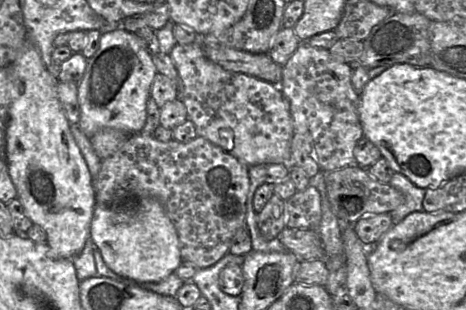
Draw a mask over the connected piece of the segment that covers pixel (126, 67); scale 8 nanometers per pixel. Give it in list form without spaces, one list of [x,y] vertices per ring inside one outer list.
[[[123,28],[105,29],[99,48],[88,59],[82,80],[78,84],[80,130],[91,138],[103,128],[113,128],[127,134],[142,131],[147,118],[147,101],[157,68],[147,42]]]

